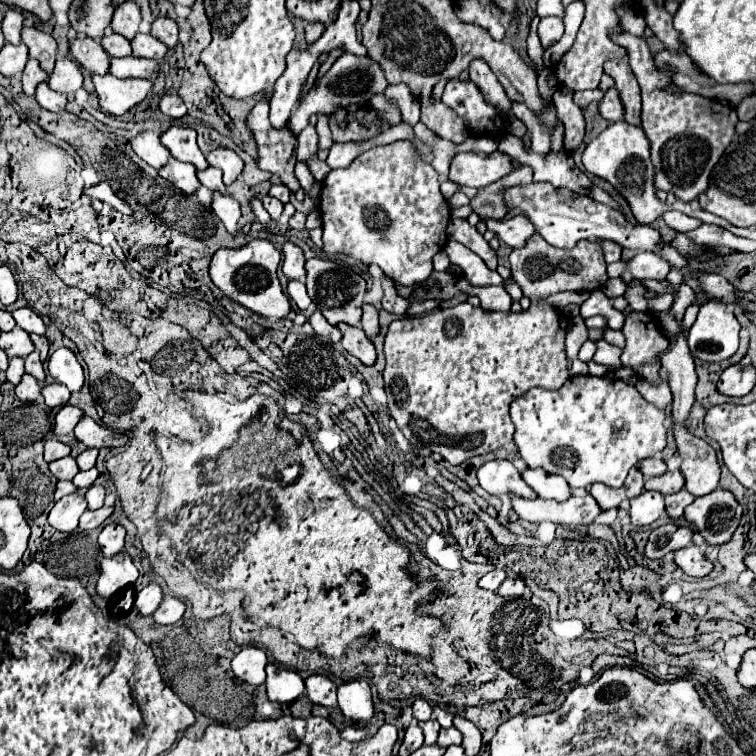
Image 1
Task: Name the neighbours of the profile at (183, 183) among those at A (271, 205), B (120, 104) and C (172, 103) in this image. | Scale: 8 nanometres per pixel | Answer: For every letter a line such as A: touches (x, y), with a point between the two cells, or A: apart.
A: apart
B: apart
C: apart

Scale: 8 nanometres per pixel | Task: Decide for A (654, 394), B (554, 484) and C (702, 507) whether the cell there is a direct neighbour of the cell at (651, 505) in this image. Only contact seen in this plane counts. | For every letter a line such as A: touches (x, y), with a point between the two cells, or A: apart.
A: apart
B: apart
C: apart

